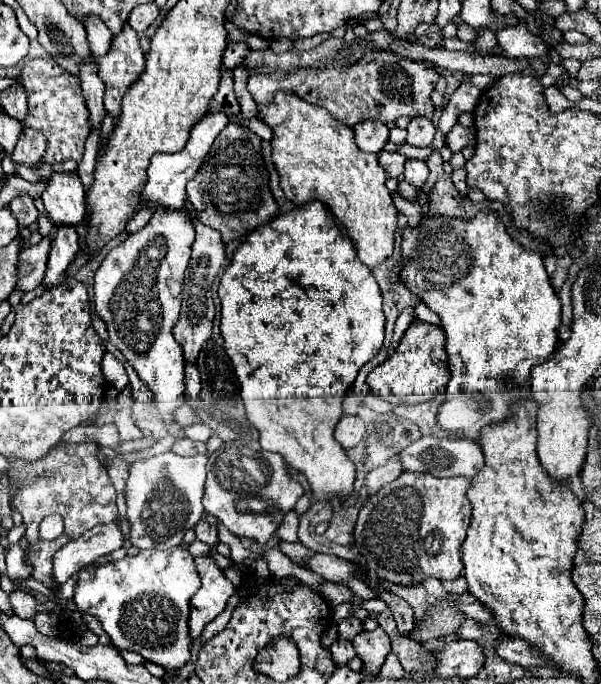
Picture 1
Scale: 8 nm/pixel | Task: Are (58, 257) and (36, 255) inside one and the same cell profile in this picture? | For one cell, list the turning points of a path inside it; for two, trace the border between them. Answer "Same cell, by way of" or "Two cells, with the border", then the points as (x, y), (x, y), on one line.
Two cells, with the border (42, 285), (47, 271), (47, 262), (49, 252), (51, 249), (52, 237)

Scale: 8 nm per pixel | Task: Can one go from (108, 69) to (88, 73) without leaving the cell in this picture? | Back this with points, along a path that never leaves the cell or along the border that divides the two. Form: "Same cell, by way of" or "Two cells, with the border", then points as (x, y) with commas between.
Two cells, with the border (95, 60), (98, 66), (98, 75), (101, 77), (101, 80), (104, 82), (105, 85), (104, 105), (108, 113)

